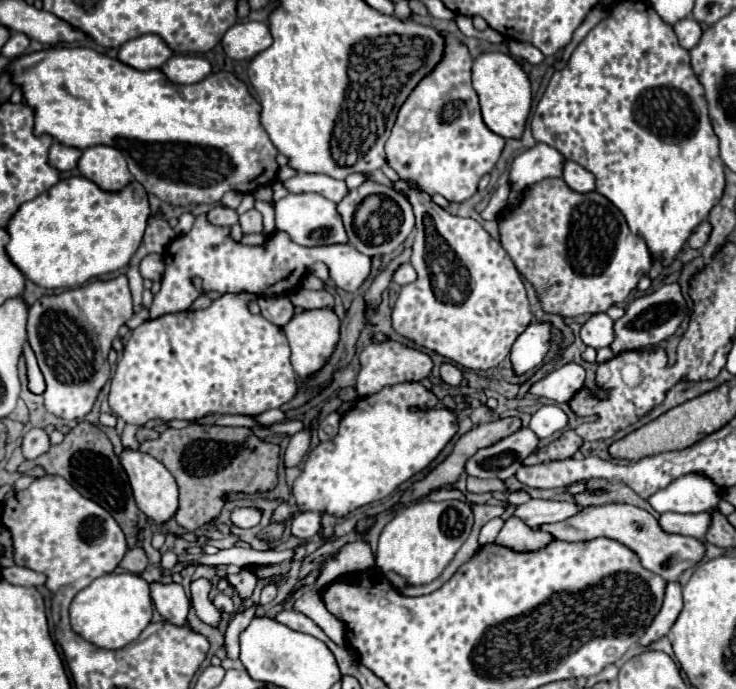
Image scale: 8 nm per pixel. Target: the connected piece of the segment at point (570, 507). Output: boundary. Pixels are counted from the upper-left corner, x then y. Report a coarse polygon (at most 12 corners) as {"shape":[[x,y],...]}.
{"shape":[[529,500],[515,510],[529,528],[579,512],[567,500]]}

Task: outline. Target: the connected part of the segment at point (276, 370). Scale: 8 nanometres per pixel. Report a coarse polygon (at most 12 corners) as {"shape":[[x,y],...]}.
{"shape":[[251,293],[145,320],[115,368],[127,424],[257,416],[297,394]]}

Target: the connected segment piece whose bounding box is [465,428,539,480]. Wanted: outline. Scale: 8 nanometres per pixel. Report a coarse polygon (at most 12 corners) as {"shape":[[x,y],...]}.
{"shape":[[521,428],[467,460],[467,474],[511,478],[539,438]]}

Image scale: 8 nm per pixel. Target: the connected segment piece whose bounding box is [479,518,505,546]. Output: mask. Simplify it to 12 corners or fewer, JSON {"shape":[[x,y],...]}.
{"shape":[[493,518],[483,526],[479,542],[495,542],[505,524],[503,518]]}

